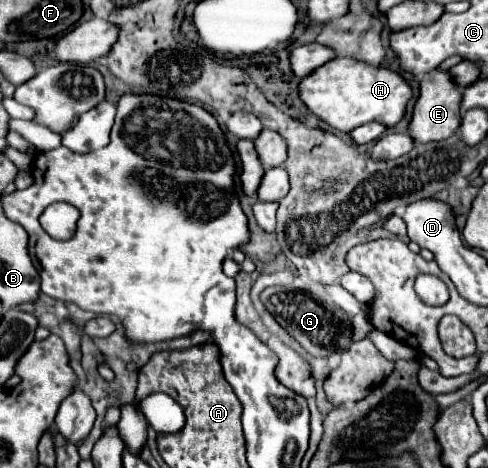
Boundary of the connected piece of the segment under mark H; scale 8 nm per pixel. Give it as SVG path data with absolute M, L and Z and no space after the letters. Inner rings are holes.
M334 58L300 82L300 96L312 114L336 130L350 132L366 122L384 122L388 128L396 126L404 118L412 86L396 70L372 66L356 58Z

